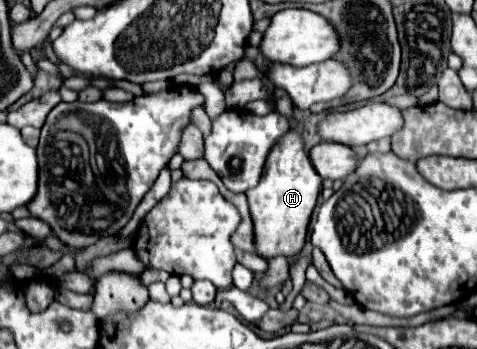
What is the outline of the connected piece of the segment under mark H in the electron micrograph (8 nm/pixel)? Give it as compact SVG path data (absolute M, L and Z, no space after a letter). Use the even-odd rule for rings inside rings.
M294 132L284 134L268 154L260 184L246 192L254 222L256 254L260 254L264 260L272 260L276 256L292 258L302 252L308 236L308 224L318 204L320 188L322 178L310 166L302 138Z

